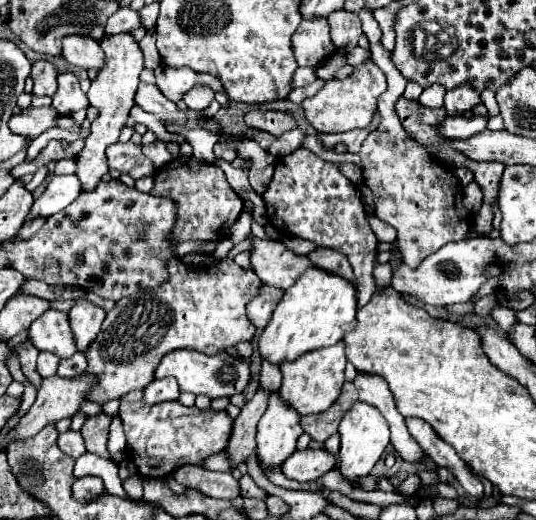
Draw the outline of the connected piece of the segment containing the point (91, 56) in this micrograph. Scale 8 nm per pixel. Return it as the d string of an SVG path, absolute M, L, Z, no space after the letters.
M64 37L62 41L62 57L80 69L102 69L104 67L104 51L100 49L98 41L90 37Z

